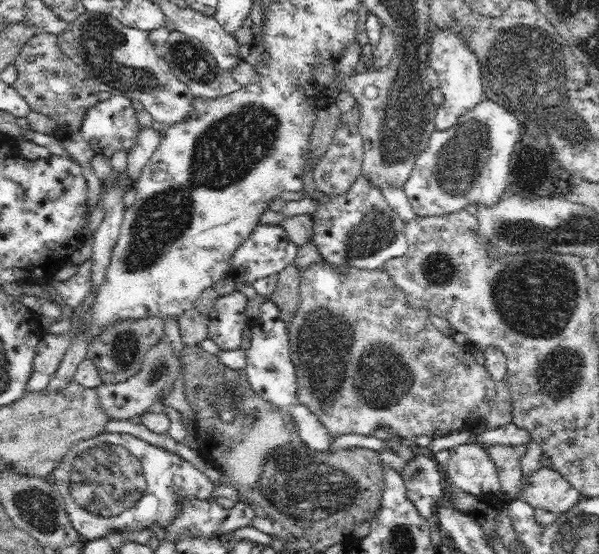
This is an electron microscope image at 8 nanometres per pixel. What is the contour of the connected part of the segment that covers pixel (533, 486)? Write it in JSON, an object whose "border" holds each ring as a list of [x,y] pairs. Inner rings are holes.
{"border":[[[542,467],[529,478],[525,487],[520,485],[524,492],[524,501],[532,509],[548,510],[556,515],[569,512],[580,501],[580,493],[566,478],[551,467]]]}

